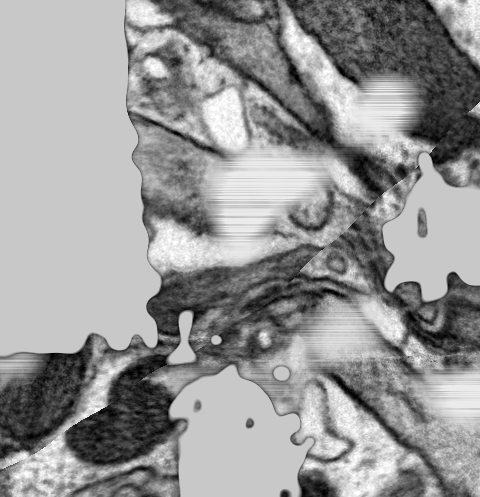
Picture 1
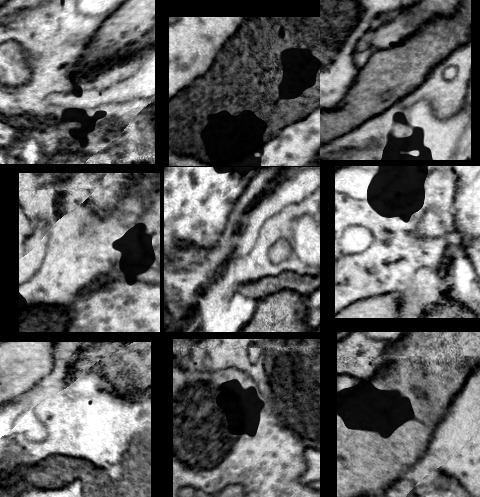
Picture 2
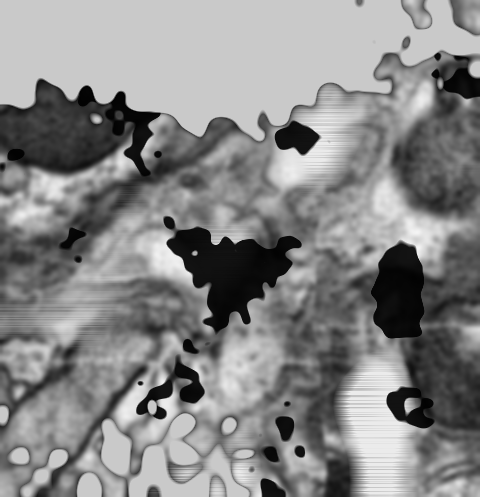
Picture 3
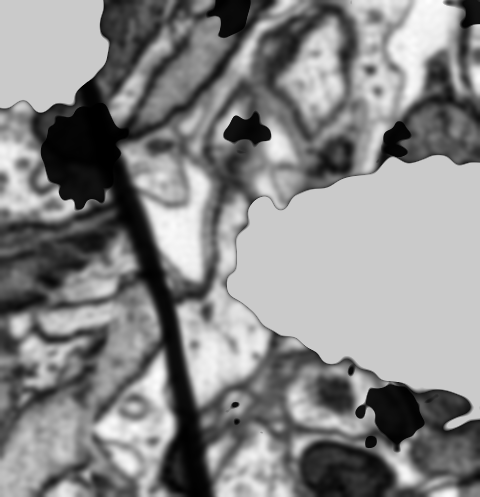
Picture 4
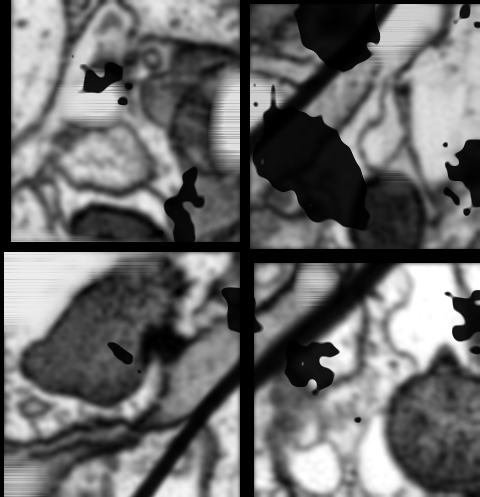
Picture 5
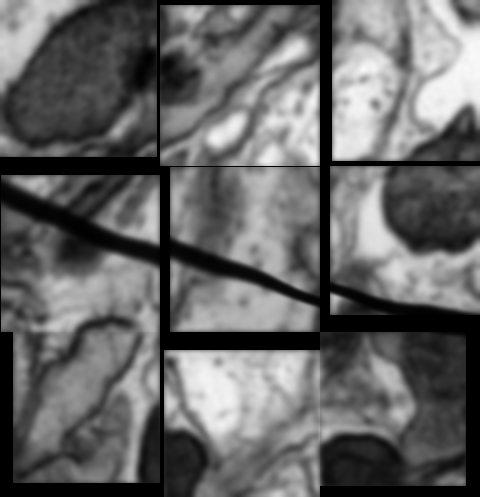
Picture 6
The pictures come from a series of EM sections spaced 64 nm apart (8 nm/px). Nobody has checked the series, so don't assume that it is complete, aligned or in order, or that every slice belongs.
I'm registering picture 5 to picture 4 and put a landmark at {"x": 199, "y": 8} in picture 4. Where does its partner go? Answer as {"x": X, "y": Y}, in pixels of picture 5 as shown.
{"x": 263, "y": 310}

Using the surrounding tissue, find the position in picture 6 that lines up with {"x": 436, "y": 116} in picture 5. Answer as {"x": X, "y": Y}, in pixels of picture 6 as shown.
{"x": 211, "y": 382}

